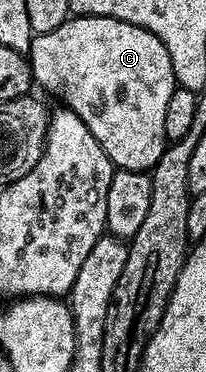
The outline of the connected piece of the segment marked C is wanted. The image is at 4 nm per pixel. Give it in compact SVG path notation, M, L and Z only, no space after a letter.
M73 16L65 20L63 26L55 26L55 30L51 30L47 34L42 36L34 35L33 43L29 46L27 59L29 61L29 69L33 71L34 81L38 85L42 84L51 95L58 96L61 99L58 101L64 107L70 108L75 114L79 114L79 118L83 118L83 122L87 122L87 130L91 130L91 134L95 134L95 142L99 142L99 146L103 146L107 158L111 158L114 169L149 172L157 165L159 158L165 153L167 147L163 121L167 114L167 102L171 99L171 94L175 87L175 77L171 66L171 54L167 54L167 46L163 46L163 42L159 42L159 38L155 38L155 34L151 34L131 22L123 22L119 18Z

